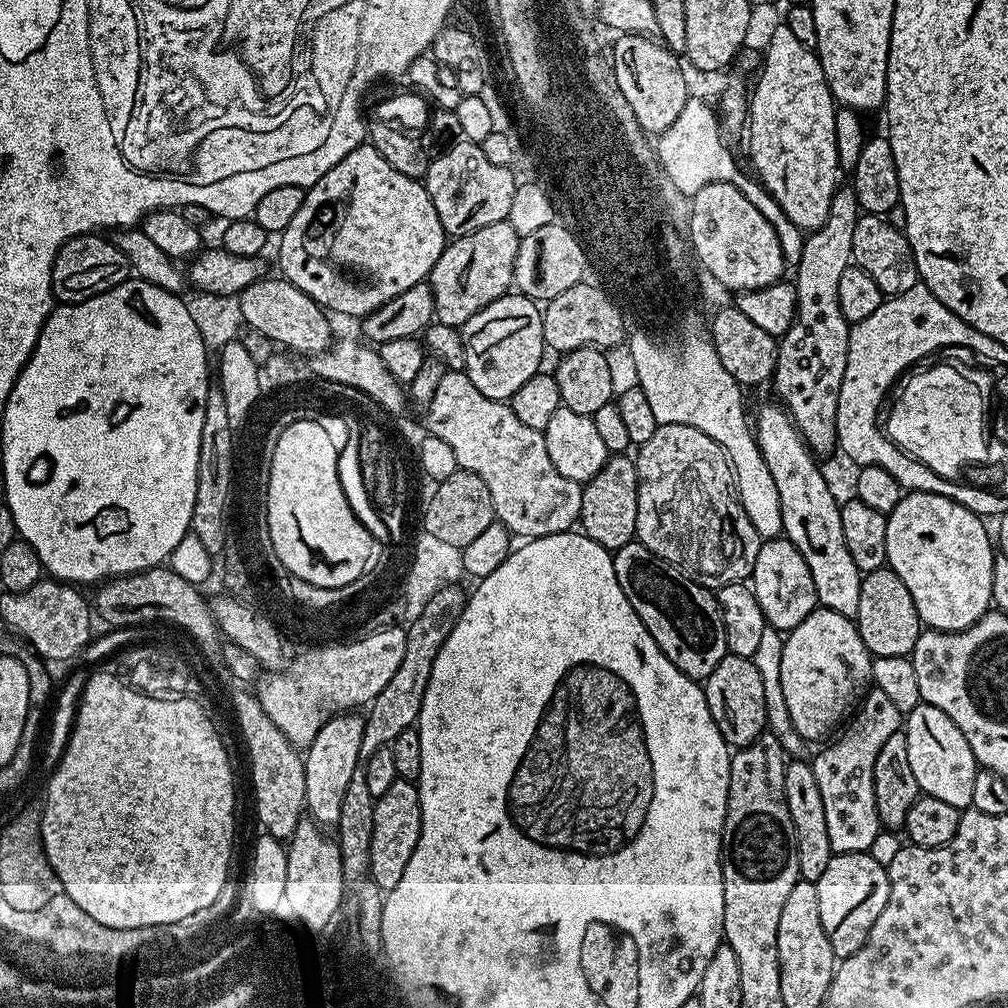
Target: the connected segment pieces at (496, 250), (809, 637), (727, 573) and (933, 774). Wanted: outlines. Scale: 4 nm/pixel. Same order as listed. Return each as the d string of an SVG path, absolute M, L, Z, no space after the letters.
M507 220L482 226L482 230L474 230L445 243L438 262L434 262L430 277L436 307L435 319L443 327L459 329L470 318L474 318L478 310L509 295L513 287L514 258L518 258L519 246L520 235Z
M817 606L811 614L802 618L802 622L798 622L798 626L794 626L791 632L784 636L782 694L786 697L786 706L790 710L790 722L794 722L794 730L798 730L798 734L806 742L820 739L823 741L831 737L853 715L854 709L870 691L873 659L872 653L862 642L855 623L849 617L829 608Z
M657 424L654 434L635 453L636 473L638 474L638 518L636 519L636 539L647 546L655 556L662 558L667 564L675 564L687 570L709 590L719 589L721 584L738 584L747 581L754 570L754 558L758 558L758 550L762 543L760 535L754 530L750 518L746 518L746 510L740 504L740 498L734 483L734 473L728 453L714 442L702 430L685 424Z
M921 702L918 706L914 706L912 712L907 713L902 724L902 731L906 738L906 750L910 757L910 770L914 770L914 782L918 782L921 793L938 798L942 802L947 802L949 806L961 810L971 808L978 765L970 750L970 742L966 742L962 730L958 730L958 726L954 726L952 719L946 714L942 714L942 710L938 710L938 706L930 706Z

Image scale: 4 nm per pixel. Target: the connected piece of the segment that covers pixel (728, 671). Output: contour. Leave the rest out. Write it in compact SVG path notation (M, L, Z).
M726 655L718 666L709 674L702 684L706 706L710 706L710 714L722 734L722 738L733 749L744 748L750 742L754 742L766 731L768 715L766 714L766 690L762 686L762 674L758 674L758 666L746 656Z

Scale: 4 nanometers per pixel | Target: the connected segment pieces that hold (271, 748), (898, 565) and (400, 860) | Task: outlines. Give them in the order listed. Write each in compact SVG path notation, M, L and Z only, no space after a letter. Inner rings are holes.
M251 691L236 692L232 696L236 707L236 724L244 735L248 747L248 760L252 763L252 792L256 795L256 816L260 819L261 829L281 842L292 839L298 822L305 815L306 774L304 757L295 744L266 718L266 710L257 702Z
M909 491L887 517L887 567L906 582L906 590L910 590L910 598L914 598L921 625L937 632L961 632L974 626L974 622L981 620L993 607L992 583L997 553L993 537L992 540L988 537L988 528L984 525L987 523L965 504L933 492Z
M396 779L394 786L386 794L376 797L374 806L374 834L370 837L370 879L382 893L387 894L398 886L398 881L406 871L406 862L418 846L422 830L422 810L420 809L420 789L411 780Z

